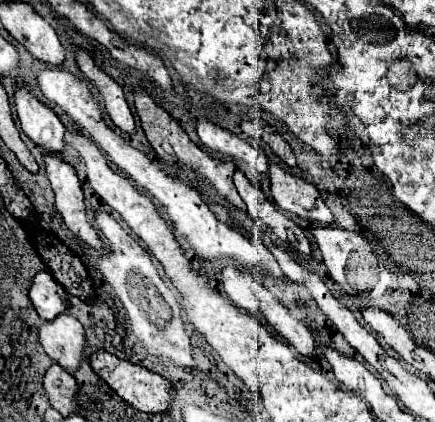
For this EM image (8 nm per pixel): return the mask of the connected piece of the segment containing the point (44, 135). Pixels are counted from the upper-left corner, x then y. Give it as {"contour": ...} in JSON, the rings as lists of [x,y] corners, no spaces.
{"contour":[[[16,89],[16,113],[20,127],[30,141],[48,153],[64,151],[66,129],[52,109],[42,105],[28,89]]]}

